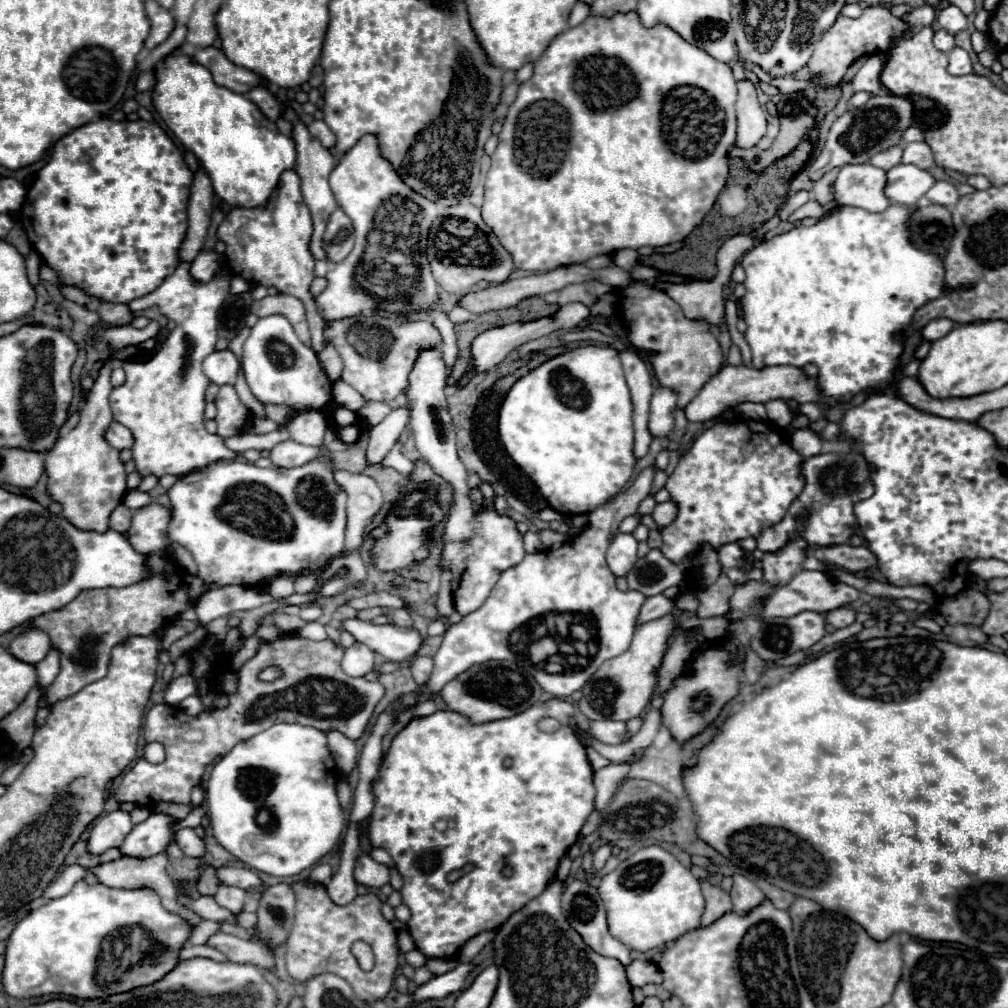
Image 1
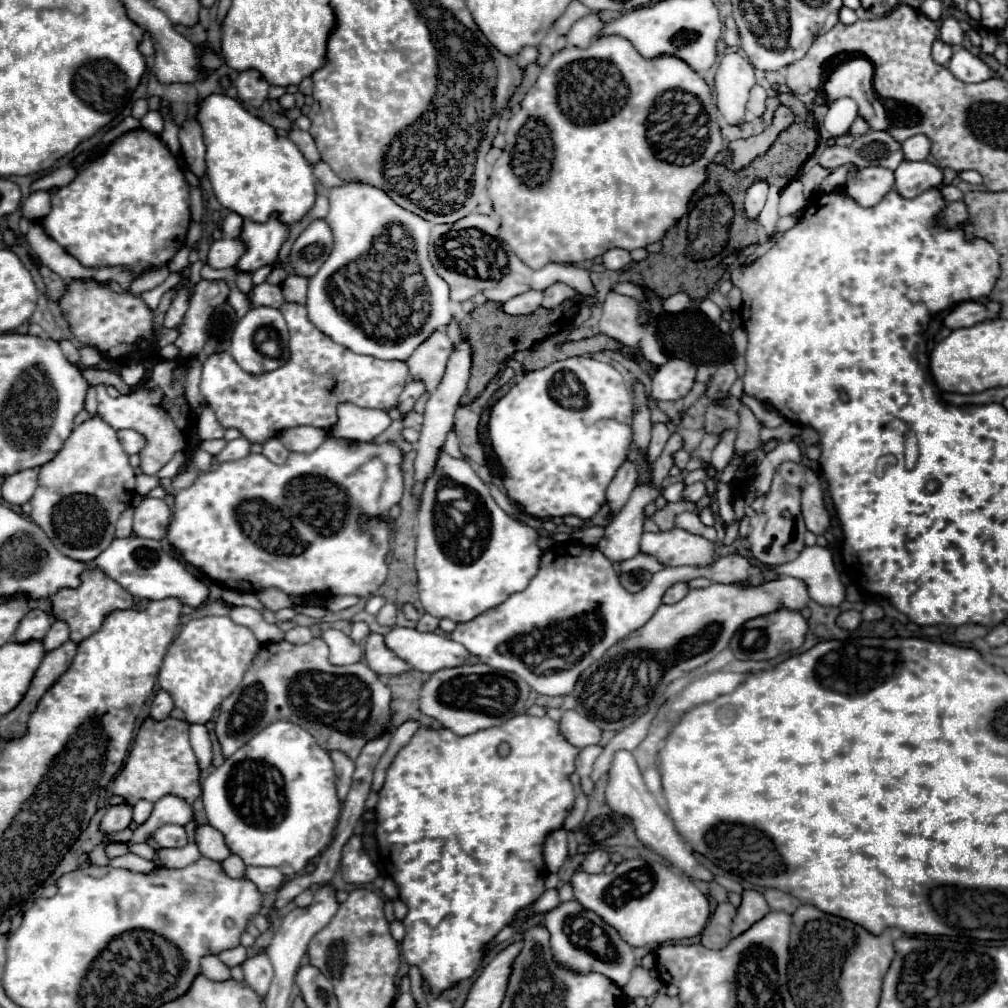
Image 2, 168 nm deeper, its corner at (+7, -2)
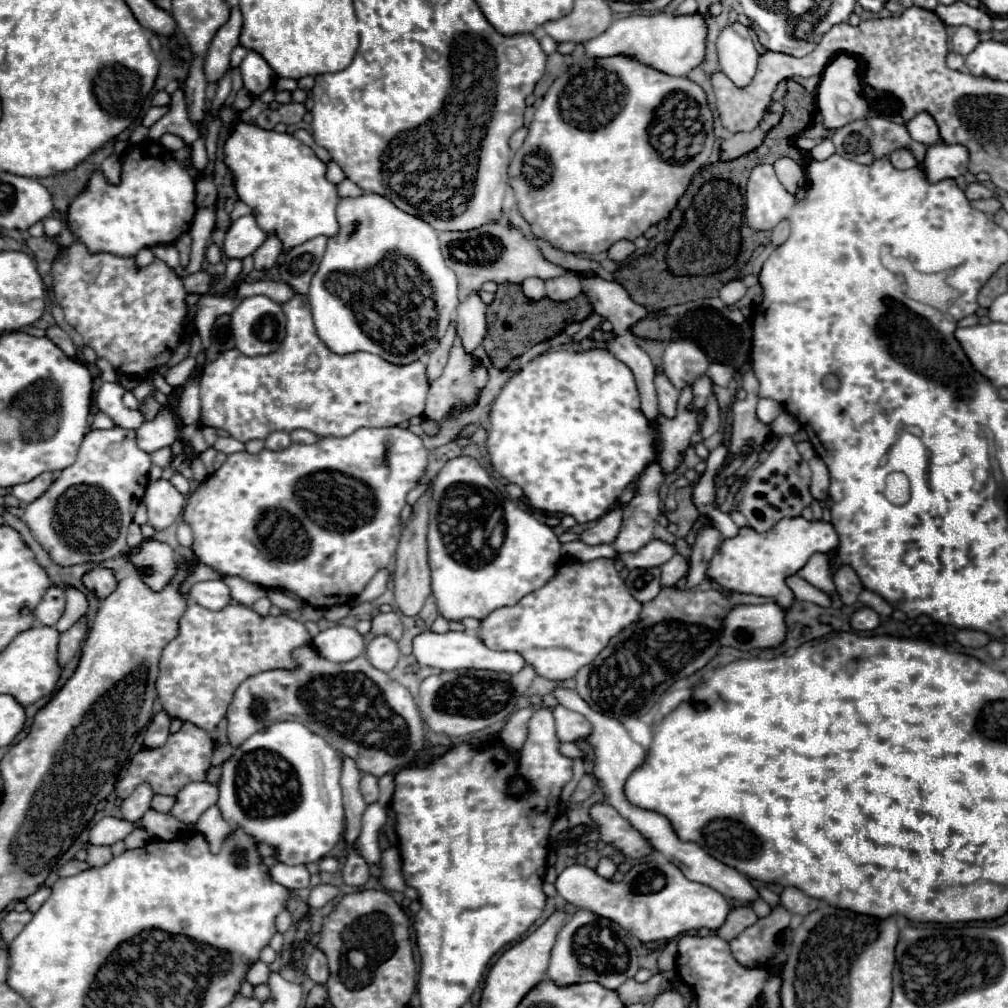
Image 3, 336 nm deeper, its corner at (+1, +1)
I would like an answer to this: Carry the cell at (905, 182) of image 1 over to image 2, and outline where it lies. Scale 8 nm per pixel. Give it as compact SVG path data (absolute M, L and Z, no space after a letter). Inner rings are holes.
M905 160L895 170L895 190L903 198L915 198L929 188L941 186L941 182L943 182L943 170L927 160L923 162Z

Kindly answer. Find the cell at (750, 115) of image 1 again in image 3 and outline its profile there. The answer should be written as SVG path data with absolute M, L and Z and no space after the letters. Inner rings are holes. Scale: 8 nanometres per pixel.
M741 23L727 25L717 39L717 51L721 71L733 81L735 87L745 89L753 81L759 61L749 29Z

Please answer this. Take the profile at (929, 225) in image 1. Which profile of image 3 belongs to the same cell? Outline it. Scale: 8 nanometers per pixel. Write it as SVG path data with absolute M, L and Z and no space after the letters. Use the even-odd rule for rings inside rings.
M983 199L983 201L973 201L973 207L987 215L993 215L997 213L997 209L1001 209L1001 203L997 199Z

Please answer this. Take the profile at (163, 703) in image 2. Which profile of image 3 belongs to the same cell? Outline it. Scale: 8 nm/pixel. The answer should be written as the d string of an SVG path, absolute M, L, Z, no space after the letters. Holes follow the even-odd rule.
M159 711L145 731L145 747L161 747L169 737L169 727L171 717L167 715L167 711Z

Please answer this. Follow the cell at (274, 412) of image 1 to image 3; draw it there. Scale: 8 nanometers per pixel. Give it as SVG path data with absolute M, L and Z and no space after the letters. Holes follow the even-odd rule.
M297 295L283 303L283 311L287 315L287 335L279 351L271 355L245 357L241 351L229 349L205 365L199 381L203 425L225 429L235 439L247 443L251 439L267 439L273 431L291 433L295 429L309 429L321 437L345 437L359 427L391 427L407 421L413 415L423 415L429 383L425 379L425 363L421 359L407 365L395 365L379 355L363 351L337 355L319 339L313 325L309 299L305 295ZM309 355L317 367L311 367Z

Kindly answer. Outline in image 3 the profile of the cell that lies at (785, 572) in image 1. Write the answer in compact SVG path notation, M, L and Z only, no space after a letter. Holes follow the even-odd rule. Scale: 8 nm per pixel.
M789 435L781 437L777 447L769 453L769 457L753 471L753 475L745 483L745 495L739 503L739 513L745 515L751 529L757 533L771 531L781 519L799 517L805 507L811 505L813 497L809 493L811 469L807 461L801 459L793 439Z

